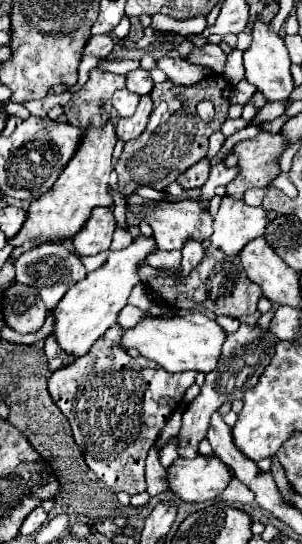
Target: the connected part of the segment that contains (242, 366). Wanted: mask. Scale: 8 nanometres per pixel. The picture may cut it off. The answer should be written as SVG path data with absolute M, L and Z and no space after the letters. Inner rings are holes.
M240 324L240 328L228 336L228 340L224 342L218 366L206 374L206 382L200 388L200 394L188 404L188 408L182 416L182 428L178 434L178 456L180 458L196 458L198 444L206 438L210 416L224 402L242 400L244 392L258 384L260 374L266 370L270 358L274 356L276 342L278 342L278 338L272 332L262 332L262 328L258 324Z

